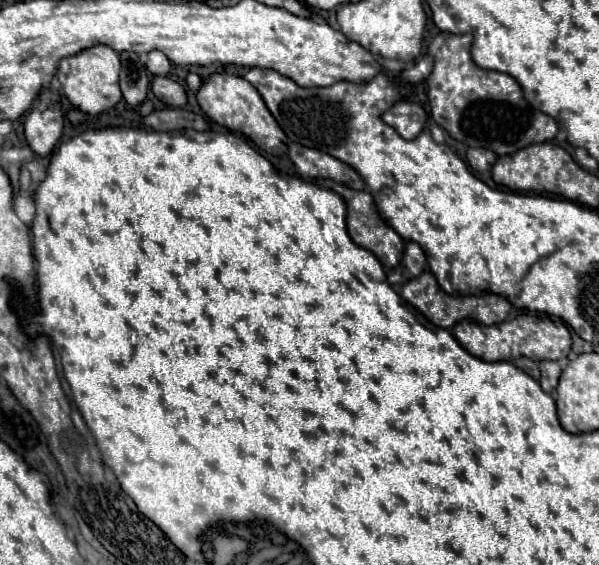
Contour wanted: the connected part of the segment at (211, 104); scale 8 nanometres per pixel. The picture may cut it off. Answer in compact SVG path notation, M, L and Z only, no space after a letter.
M210 74L198 88L198 104L202 108L202 112L212 118L216 124L226 126L232 132L240 132L246 138L250 138L260 150L268 152L268 154L286 154L288 146L286 146L286 134L282 132L282 128L278 126L278 122L274 120L274 116L268 112L262 96L258 94L258 90L246 82L242 76L236 74Z

